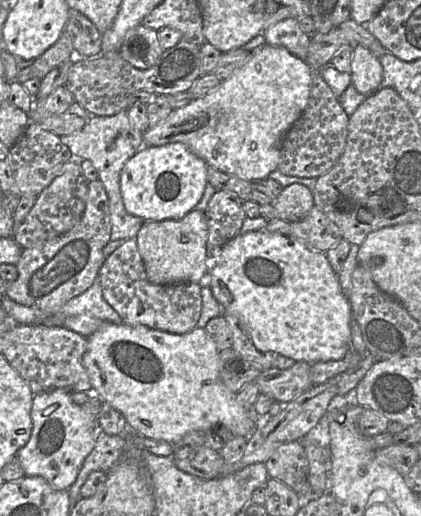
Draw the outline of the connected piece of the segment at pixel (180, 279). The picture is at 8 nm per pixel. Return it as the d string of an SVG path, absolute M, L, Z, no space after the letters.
M194 209L179 220L144 221L136 241L147 277L153 284L200 283L208 271L208 225L203 211Z

